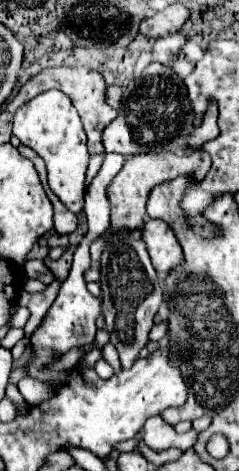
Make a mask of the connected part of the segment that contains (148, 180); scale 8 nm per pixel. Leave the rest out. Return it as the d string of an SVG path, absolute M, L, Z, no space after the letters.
M204 151L190 153L190 155L176 155L176 153L142 153L142 155L130 155L120 169L120 173L110 181L108 185L108 201L110 201L110 223L114 229L140 229L144 225L146 215L146 199L152 187L172 181L178 175L196 175L196 179L202 179L208 173L210 159L204 155Z

